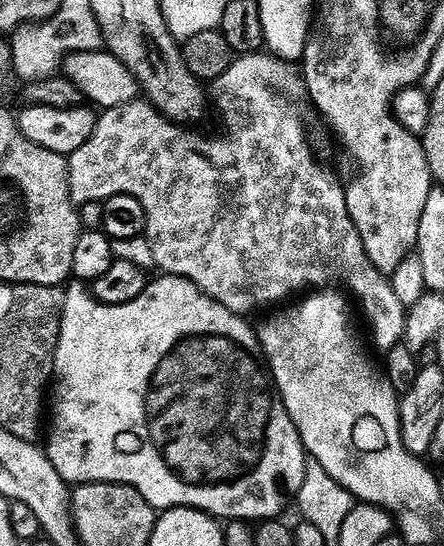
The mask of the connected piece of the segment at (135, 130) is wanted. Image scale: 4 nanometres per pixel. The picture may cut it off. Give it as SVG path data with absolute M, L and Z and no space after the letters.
M259 52L257 54L239 54L230 63L229 68L220 77L213 79L214 94L212 90L212 106L218 109L218 114L222 117L222 126L226 131L219 138L205 138L202 134L193 134L193 129L183 128L179 123L171 122L169 118L159 114L149 102L145 100L135 100L125 102L119 106L107 106L97 115L94 131L68 156L68 173L71 179L83 178L86 182L98 182L99 199L105 200L114 194L131 194L140 200L144 208L144 220L146 228L144 236L148 244L152 244L152 256L154 266L159 271L175 274L181 278L187 278L189 282L194 282L196 288L200 288L209 298L224 304L224 308L233 310L234 313L243 316L249 315L249 310L254 310L257 306L270 306L282 304L287 301L289 294L301 295L307 288L345 288L349 297L358 301L358 306L362 309L361 317L364 320L386 320L392 314L394 326L400 320L400 312L404 309L400 300L393 292L393 286L387 275L380 273L368 260L368 252L364 252L364 244L360 244L360 232L352 224L352 216L348 216L348 204L346 203L346 192L343 183L337 182L320 163L314 159L314 154L310 151L310 142L306 139L306 126L302 123L302 118L298 115L298 110L276 90L274 86L290 86L297 83L300 78L299 71L294 70L289 61L285 58L276 58L269 52Z

